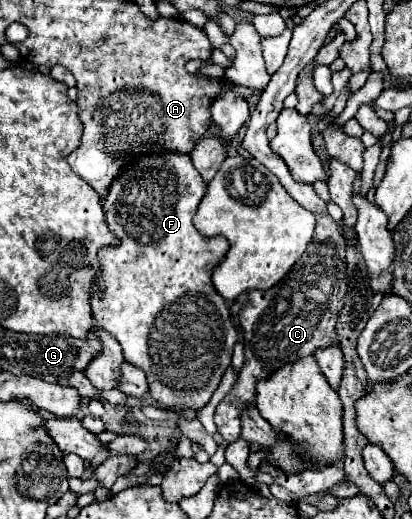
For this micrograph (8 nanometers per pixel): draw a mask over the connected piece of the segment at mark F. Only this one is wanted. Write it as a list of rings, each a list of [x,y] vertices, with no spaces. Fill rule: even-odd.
[[[151,154],[151,156],[141,156],[139,160],[135,160],[135,164],[129,164],[119,178],[115,180],[115,184],[111,184],[109,194],[107,194],[107,202],[103,202],[103,210],[105,210],[105,220],[111,228],[111,232],[121,240],[119,246],[107,246],[99,250],[99,262],[101,262],[101,272],[93,282],[93,294],[91,294],[91,306],[93,306],[93,318],[121,344],[123,350],[123,358],[125,362],[141,368],[147,376],[147,384],[149,384],[149,396],[153,400],[157,400],[159,404],[163,404],[163,408],[193,408],[193,410],[201,410],[209,398],[213,396],[213,392],[217,390],[223,372],[229,368],[231,364],[231,354],[233,354],[233,346],[237,342],[237,330],[233,328],[231,322],[231,314],[229,308],[225,306],[225,300],[215,292],[213,284],[211,284],[211,274],[215,270],[215,266],[219,266],[219,262],[223,260],[223,256],[229,250],[229,242],[223,236],[213,236],[213,238],[201,238],[199,232],[193,226],[193,216],[197,212],[197,206],[205,194],[207,186],[203,184],[203,178],[199,176],[199,172],[195,172],[189,154]]]

